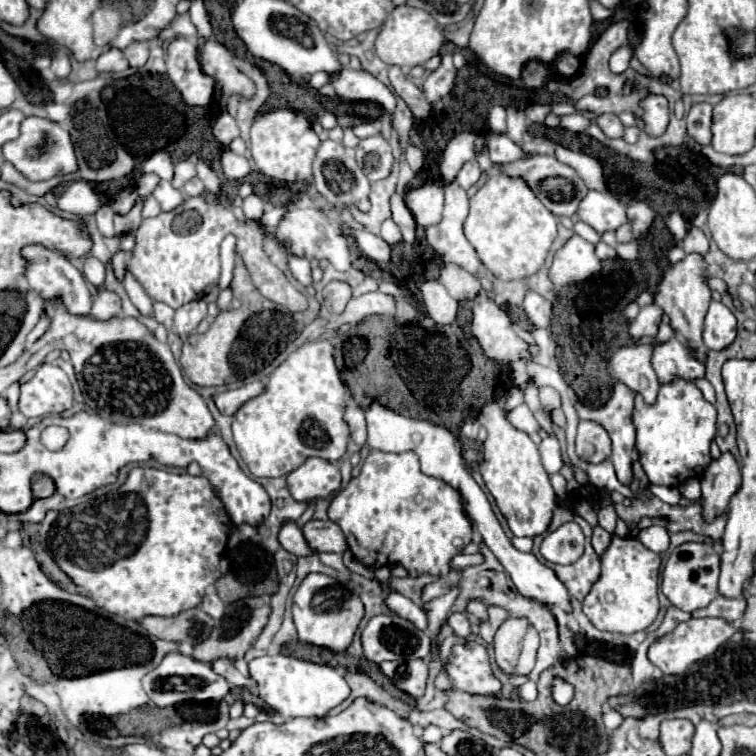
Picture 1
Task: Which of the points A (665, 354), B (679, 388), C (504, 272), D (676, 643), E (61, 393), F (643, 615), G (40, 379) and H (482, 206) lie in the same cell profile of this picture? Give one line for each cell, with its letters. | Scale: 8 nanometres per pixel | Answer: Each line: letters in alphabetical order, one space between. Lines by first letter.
A
B
C H
D
E G
F

